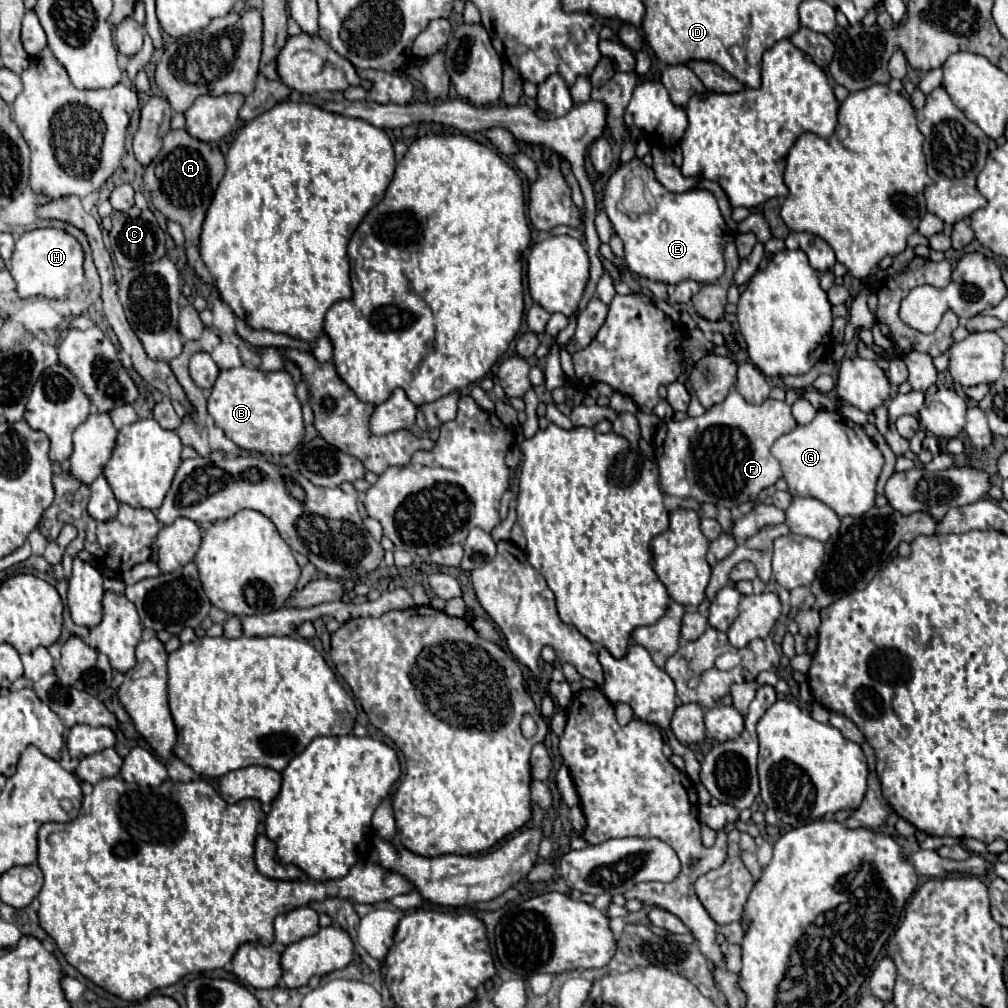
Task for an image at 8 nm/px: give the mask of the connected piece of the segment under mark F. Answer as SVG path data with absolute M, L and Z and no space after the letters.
M735 389L719 405L703 415L663 422L653 443L661 471L661 489L679 499L693 498L699 503L715 503L727 509L755 499L763 489L775 485L781 477L781 465L771 455L773 441L797 427L791 407L785 401L767 399L761 405L749 405Z

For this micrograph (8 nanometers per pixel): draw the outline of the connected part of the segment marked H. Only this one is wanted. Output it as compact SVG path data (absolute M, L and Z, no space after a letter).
M33 229L19 237L15 243L15 251L11 257L11 275L17 281L17 293L19 297L35 297L43 295L49 299L63 299L67 297L75 287L81 287L85 281L83 273L83 247L79 241L65 233L63 229Z

